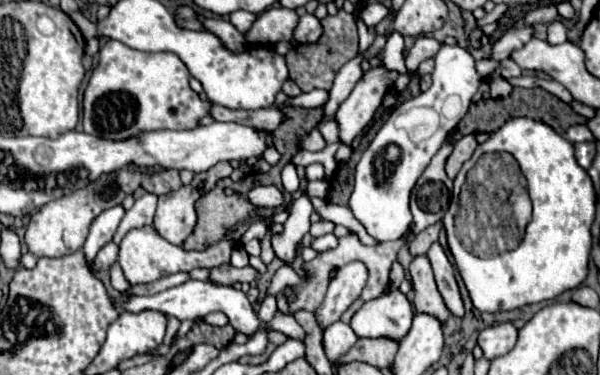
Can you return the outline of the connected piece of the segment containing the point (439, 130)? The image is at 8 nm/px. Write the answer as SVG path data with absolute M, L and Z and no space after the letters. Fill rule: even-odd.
M443 45L435 55L435 71L433 71L431 87L425 93L393 107L389 119L379 129L379 133L375 135L375 139L371 141L371 145L367 147L367 151L361 155L357 163L353 193L347 203L355 219L367 229L371 237L375 237L377 241L395 241L409 231L413 223L411 209L409 209L411 191L417 179L421 177L421 173L425 171L425 167L429 165L431 157L445 143L449 131L455 129L457 123L465 117L481 81L483 77L477 73L475 59L471 57L469 51L465 51L461 45L453 45L453 47ZM389 143L395 143L401 147L401 157L395 165L391 165L391 177L379 181L373 161L375 161L375 155L385 151Z

